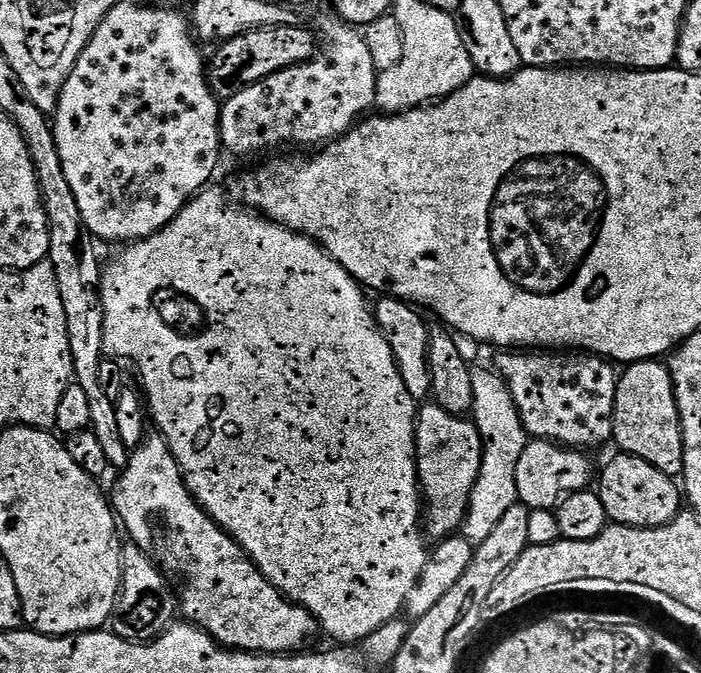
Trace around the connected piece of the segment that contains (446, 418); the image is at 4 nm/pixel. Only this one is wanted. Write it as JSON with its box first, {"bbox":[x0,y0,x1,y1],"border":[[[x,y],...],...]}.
{"bbox":[416,402,484,538],"border":[[[435,402],[424,407],[418,412],[416,443],[420,486],[423,495],[432,499],[432,506],[426,510],[426,528],[439,538],[448,538],[464,523],[469,496],[480,476],[484,448],[480,430],[471,419],[452,416]]]}

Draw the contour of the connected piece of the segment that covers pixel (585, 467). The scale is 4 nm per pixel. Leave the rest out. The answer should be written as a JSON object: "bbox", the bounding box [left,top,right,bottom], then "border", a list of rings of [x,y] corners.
{"bbox":[517,438,594,509],"border":[[[539,438],[533,439],[531,443],[529,443],[528,448],[525,450],[525,452],[522,454],[520,458],[520,462],[518,462],[517,466],[517,494],[518,494],[518,500],[521,505],[527,505],[528,508],[551,508],[555,509],[560,504],[566,502],[568,498],[571,496],[574,496],[578,494],[579,492],[586,492],[589,491],[590,485],[588,484],[591,482],[593,483],[594,480],[594,474],[592,478],[592,464],[590,461],[587,460],[585,453],[583,451],[577,450],[575,448],[570,448],[567,446],[561,446],[551,440],[542,440]]]}

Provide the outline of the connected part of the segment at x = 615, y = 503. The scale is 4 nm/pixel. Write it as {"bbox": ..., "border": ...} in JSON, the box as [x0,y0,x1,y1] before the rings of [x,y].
{"bbox":[598,454,682,528],"border":[[[620,454],[617,457],[613,464],[605,466],[604,474],[598,478],[598,491],[609,521],[630,528],[662,528],[671,524],[682,508],[682,492],[677,481],[637,456]]]}

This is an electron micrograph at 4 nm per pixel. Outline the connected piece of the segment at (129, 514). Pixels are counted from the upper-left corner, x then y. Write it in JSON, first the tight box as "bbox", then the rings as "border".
{"bbox":[110,434,318,654],"border":[[[153,434],[145,442],[144,448],[129,455],[127,467],[111,489],[110,503],[123,529],[125,526],[132,535],[129,536],[131,541],[142,549],[151,549],[152,516],[157,516],[172,531],[168,536],[168,552],[176,559],[177,570],[184,575],[184,596],[182,592],[178,600],[183,619],[195,624],[197,628],[203,628],[221,644],[241,652],[292,654],[303,649],[300,647],[318,632],[316,617],[307,608],[301,608],[289,600],[279,588],[275,588],[268,577],[261,574],[240,543],[205,512],[188,488],[186,477],[180,471],[180,463],[172,457],[163,436]]]}

